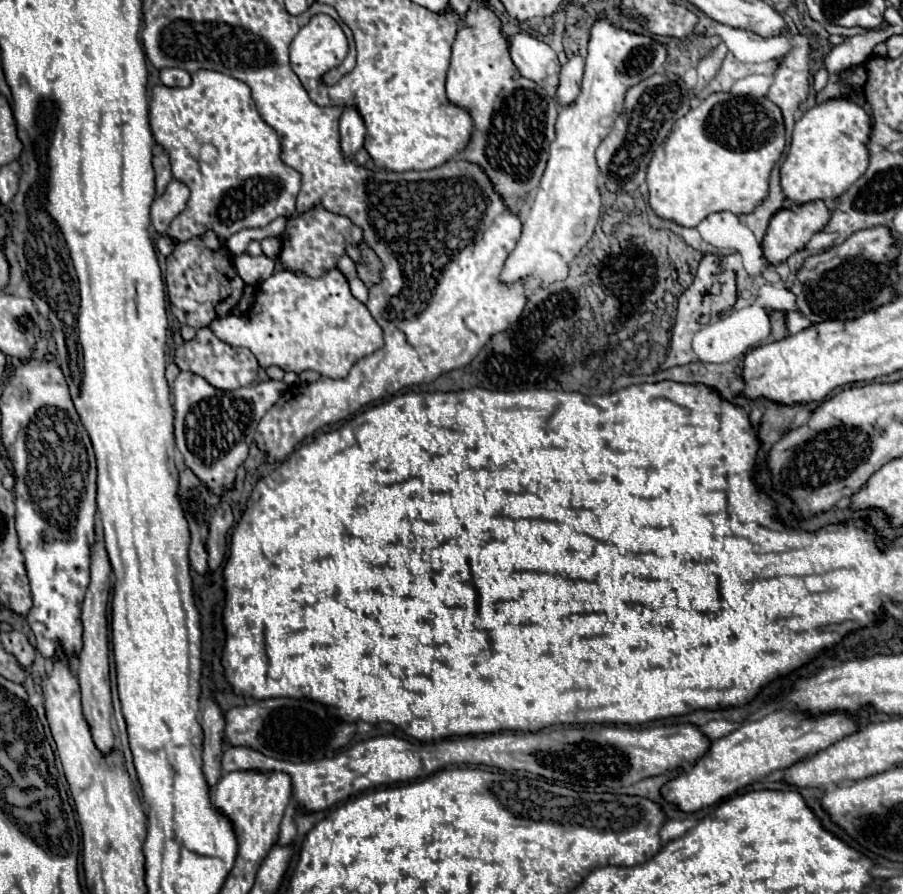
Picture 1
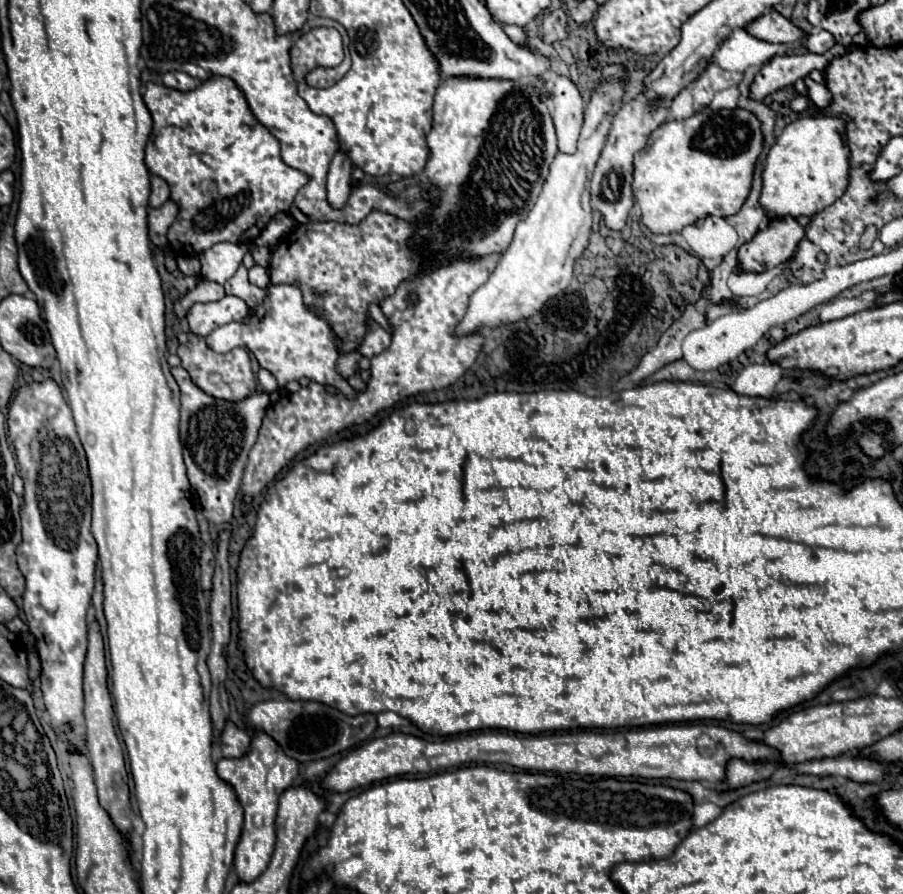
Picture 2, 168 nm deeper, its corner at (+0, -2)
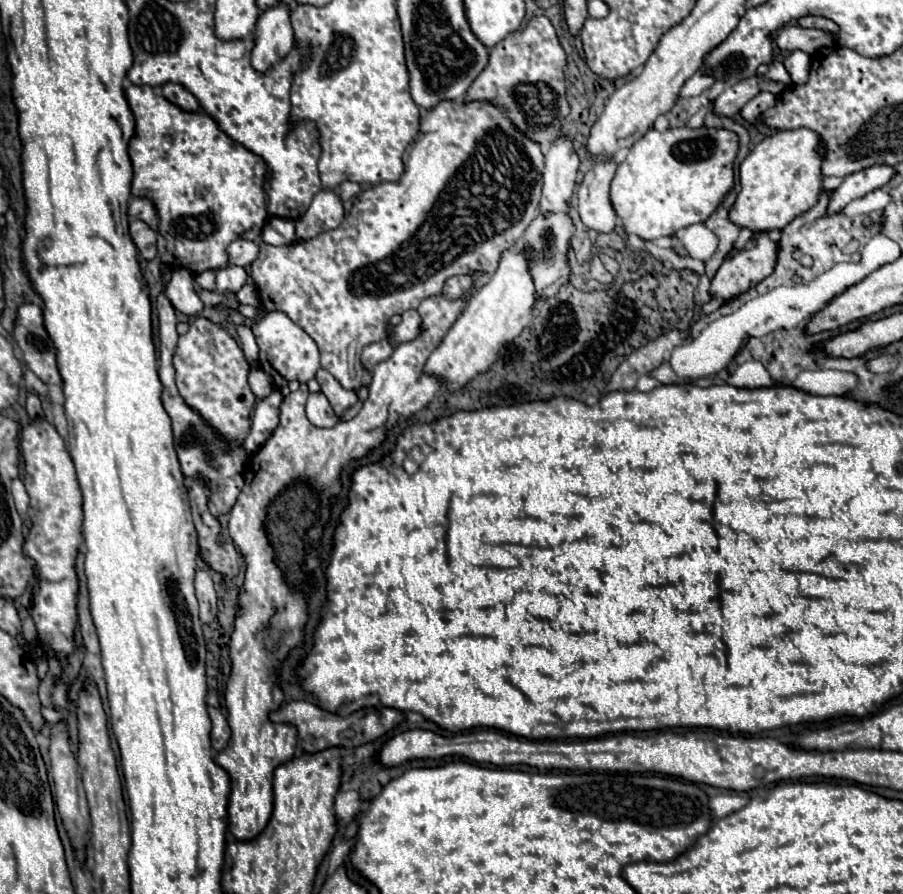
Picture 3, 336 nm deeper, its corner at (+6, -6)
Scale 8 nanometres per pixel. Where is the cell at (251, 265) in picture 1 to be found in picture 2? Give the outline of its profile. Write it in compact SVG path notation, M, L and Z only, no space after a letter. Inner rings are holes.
M254 265L254 267L248 271L248 275L250 275L250 283L254 283L254 285L258 285L258 287L266 287L266 285L268 285L268 271L266 271L264 267Z

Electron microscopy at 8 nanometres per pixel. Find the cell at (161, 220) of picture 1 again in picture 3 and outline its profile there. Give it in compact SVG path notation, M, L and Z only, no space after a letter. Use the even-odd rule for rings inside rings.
M132 219L130 221L130 237L142 259L152 261L156 257L156 233L146 223Z

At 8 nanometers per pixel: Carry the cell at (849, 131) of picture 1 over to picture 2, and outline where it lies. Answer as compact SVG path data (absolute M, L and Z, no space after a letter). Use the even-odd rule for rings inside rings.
M806 115L798 121L790 123L784 133L776 139L776 145L770 149L766 157L766 169L762 173L762 195L760 203L772 217L812 217L822 207L830 207L836 199L840 199L850 181L850 149L844 141L846 137L846 121L842 117L830 117L830 115Z

